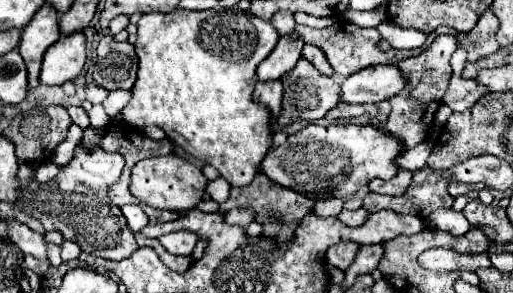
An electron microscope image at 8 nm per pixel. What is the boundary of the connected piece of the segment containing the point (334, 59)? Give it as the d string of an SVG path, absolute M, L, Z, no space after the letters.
M339 20L335 26L331 28L323 28L323 30L317 30L317 28L309 28L309 26L295 26L295 32L307 42L307 44L315 44L319 46L321 50L325 50L327 54L327 60L329 64L333 66L333 70L347 78L367 66L373 66L373 64L397 64L401 62L403 58L409 58L409 56L415 56L421 52L419 50L395 50L395 48L389 48L387 52L383 52L379 48L379 42L381 42L381 36L377 32L377 28L359 28L351 22L345 22L345 20Z

